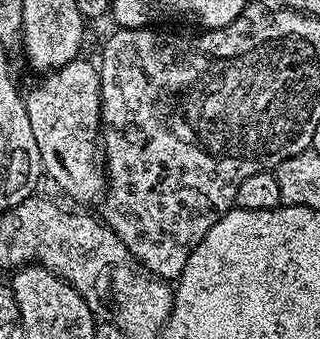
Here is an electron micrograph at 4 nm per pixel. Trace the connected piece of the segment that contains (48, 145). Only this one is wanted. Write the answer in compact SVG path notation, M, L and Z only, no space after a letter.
M79 56L58 70L49 71L39 86L25 91L24 97L45 177L51 178L68 197L97 203L108 186L100 157L102 89L99 67L84 58Z

